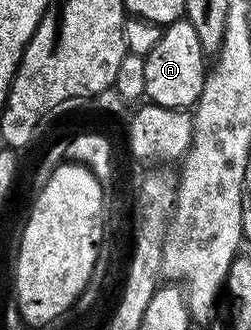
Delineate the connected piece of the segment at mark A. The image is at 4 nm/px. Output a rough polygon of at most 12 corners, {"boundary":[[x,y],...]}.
{"boundary":[[186,18],[143,61],[146,99],[190,109],[207,62]]}

